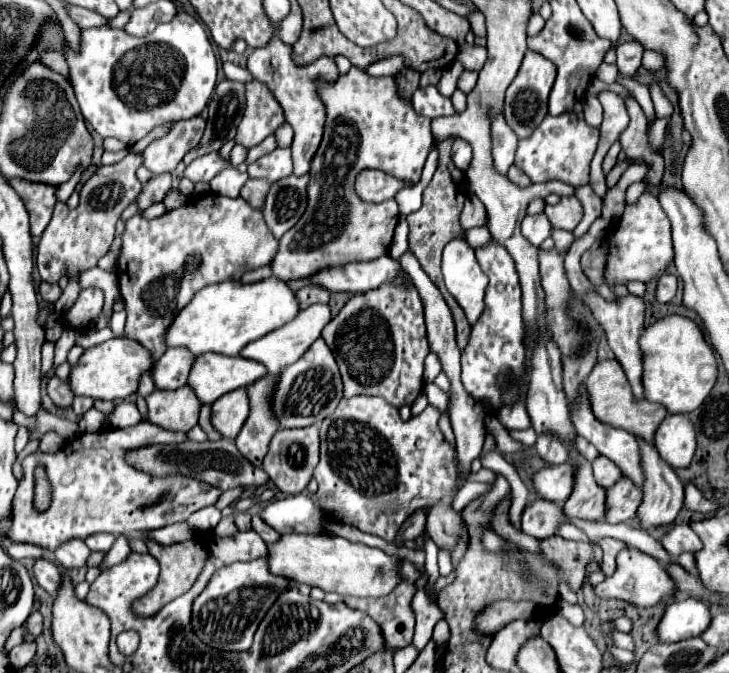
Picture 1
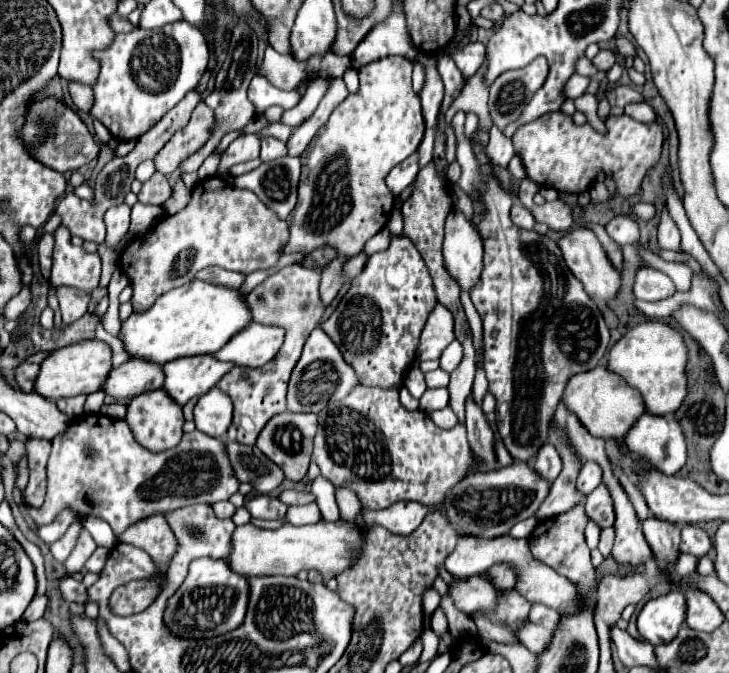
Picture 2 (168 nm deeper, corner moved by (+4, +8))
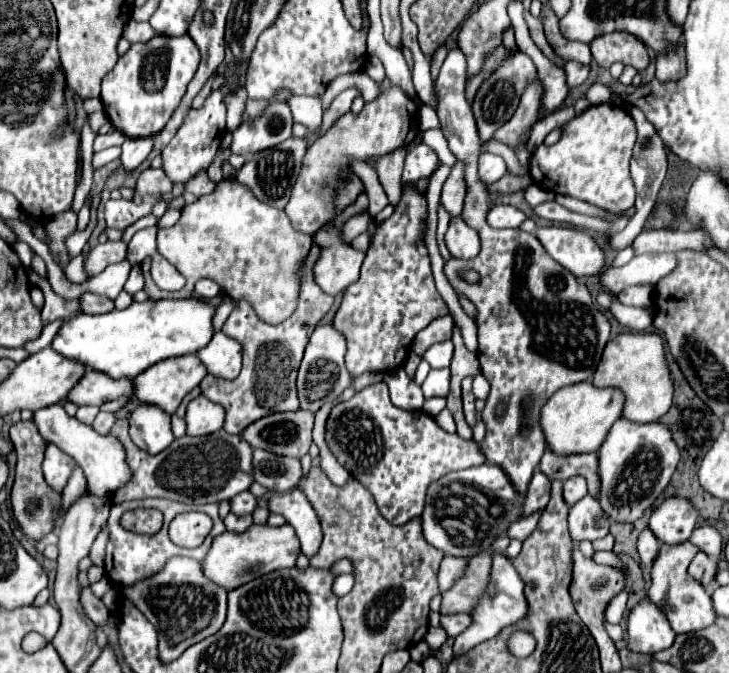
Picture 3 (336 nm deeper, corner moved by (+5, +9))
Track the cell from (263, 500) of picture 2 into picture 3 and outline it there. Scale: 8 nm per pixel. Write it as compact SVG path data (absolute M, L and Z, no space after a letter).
M250 492L238 494L236 498L230 498L230 512L236 516L244 516L244 514L252 514L256 508L256 498Z

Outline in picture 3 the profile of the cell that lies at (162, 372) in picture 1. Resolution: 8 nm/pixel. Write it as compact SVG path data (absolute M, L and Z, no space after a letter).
M90 370L90 372L84 372L80 382L76 382L76 386L68 392L64 402L74 402L76 406L84 406L84 404L102 406L102 402L114 400L122 394L132 396L132 380L126 380L126 378L112 380L108 378L108 374Z

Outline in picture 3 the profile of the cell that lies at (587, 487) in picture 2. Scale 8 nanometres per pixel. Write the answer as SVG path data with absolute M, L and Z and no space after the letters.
M574 476L574 478L570 478L570 480L564 482L562 498L564 498L564 502L566 502L568 506L574 506L574 504L576 504L578 500L582 500L586 494L588 494L588 490L586 490L586 482L584 482L584 478Z

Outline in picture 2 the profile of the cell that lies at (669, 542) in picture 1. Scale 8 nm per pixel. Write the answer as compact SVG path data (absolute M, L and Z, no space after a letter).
M685 525L681 529L681 551L697 555L697 557L707 555L711 551L711 539L697 525Z

